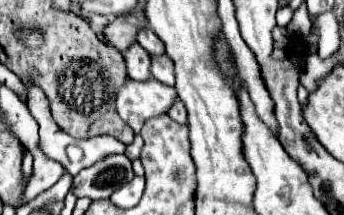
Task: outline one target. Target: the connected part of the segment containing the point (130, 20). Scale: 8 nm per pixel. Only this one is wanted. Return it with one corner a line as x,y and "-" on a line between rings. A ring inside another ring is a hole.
116,17
112,23
108,23
102,31
106,45
118,49
120,53
124,53
128,49
130,43
134,43
134,33
138,33
138,25
146,25
146,19
142,19
142,23
132,17

